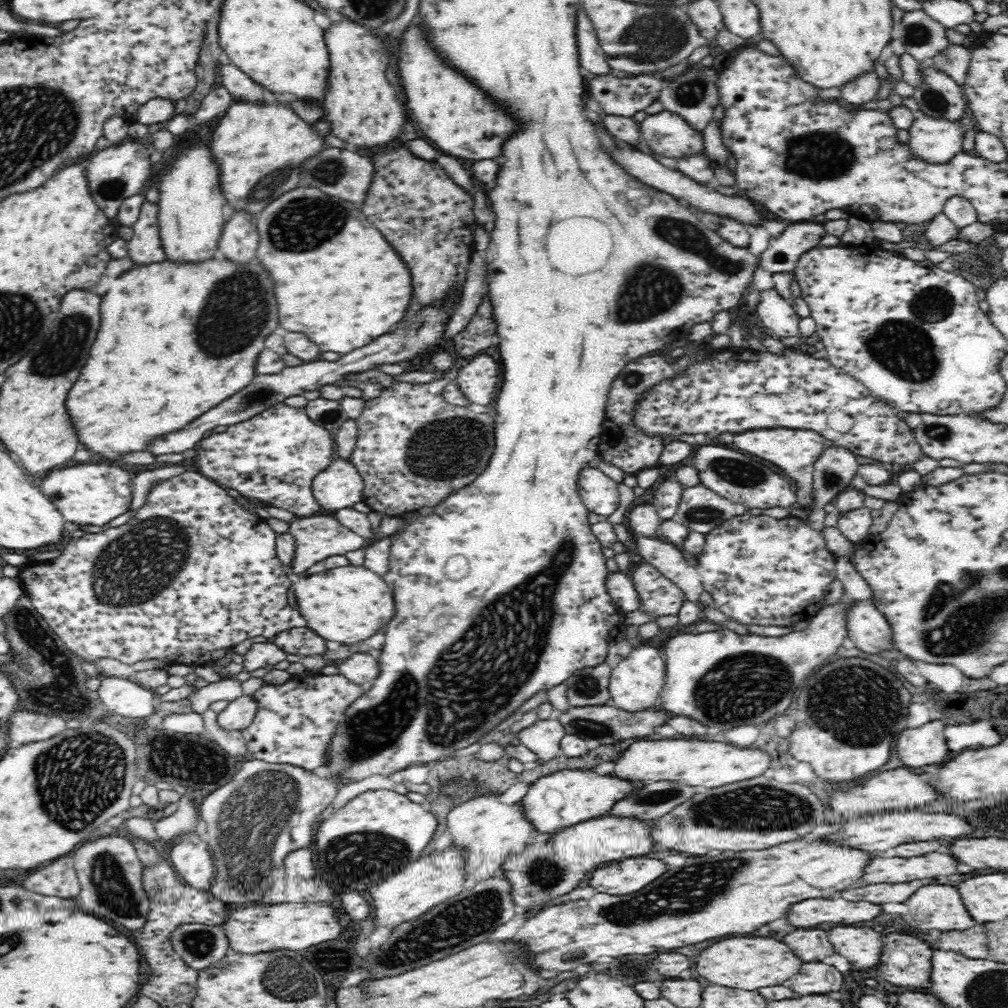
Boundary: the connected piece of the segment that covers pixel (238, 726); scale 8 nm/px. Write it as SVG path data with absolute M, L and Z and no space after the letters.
M242 695L227 703L222 712L216 713L216 723L224 730L242 731L252 724L257 710L258 705L253 695Z

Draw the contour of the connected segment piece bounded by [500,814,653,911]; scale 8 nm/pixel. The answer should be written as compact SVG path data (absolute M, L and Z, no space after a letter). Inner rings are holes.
M606 814L563 828L544 844L525 845L519 851L510 852L500 864L501 875L510 883L510 897L516 909L530 911L545 906L550 899L558 899L572 892L592 868L598 868L608 861L648 854L652 845L648 822L636 817Z

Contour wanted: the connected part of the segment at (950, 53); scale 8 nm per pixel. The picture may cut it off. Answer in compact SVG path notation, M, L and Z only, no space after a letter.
M948 42L948 46L942 52L930 56L928 62L925 61L924 64L944 71L946 75L950 75L959 85L962 85L970 70L971 49L972 46Z

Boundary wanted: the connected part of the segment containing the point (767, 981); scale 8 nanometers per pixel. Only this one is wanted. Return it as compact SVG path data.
M742 936L726 938L722 942L712 944L698 956L696 966L702 978L720 986L742 990L776 986L802 970L800 958L796 958L794 952L784 942L772 938L742 938Z

